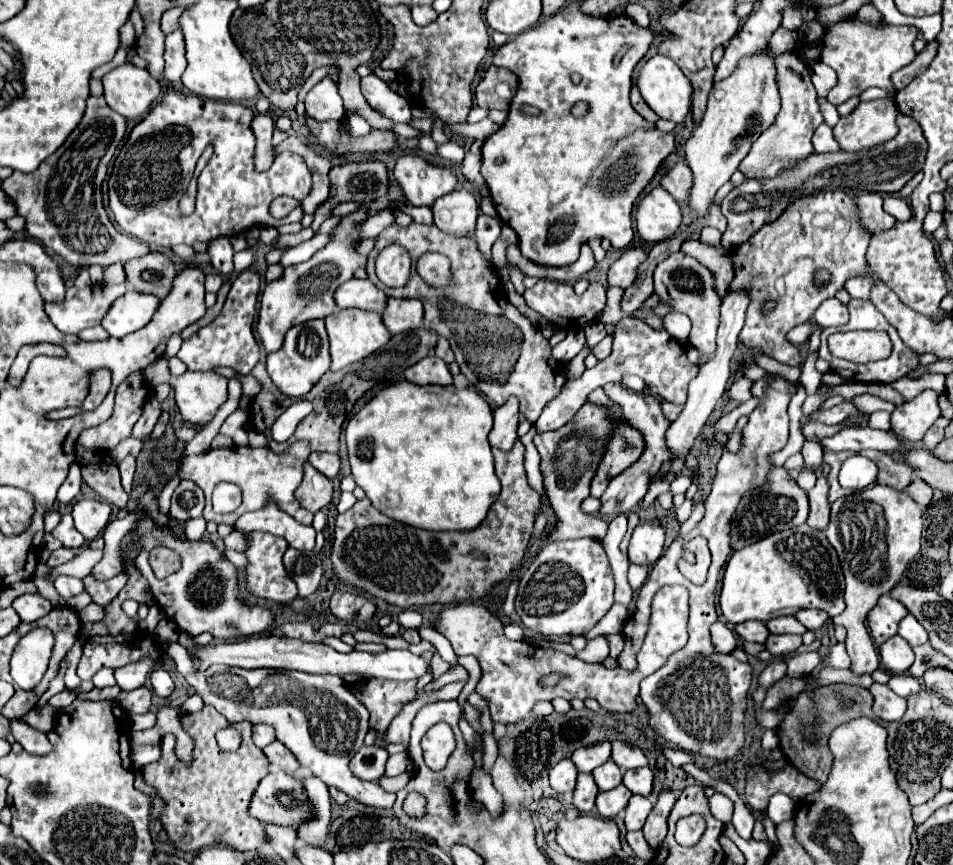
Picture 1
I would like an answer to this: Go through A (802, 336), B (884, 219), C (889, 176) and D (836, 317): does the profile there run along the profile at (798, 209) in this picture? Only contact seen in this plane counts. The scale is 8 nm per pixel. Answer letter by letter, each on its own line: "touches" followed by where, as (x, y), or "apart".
A: touches (791, 329)
B: touches (859, 218)
C: touches (784, 210)
D: touches (820, 304)

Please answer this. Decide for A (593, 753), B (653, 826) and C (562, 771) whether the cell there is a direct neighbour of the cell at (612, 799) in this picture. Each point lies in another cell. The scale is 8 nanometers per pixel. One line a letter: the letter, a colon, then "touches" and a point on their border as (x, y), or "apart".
A: apart
B: apart
C: apart

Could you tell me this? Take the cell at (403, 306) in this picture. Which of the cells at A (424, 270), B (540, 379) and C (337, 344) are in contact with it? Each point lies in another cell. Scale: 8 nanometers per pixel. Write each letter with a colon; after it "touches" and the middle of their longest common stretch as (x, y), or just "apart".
A: apart
B: touches (415, 298)
C: touches (385, 325)

